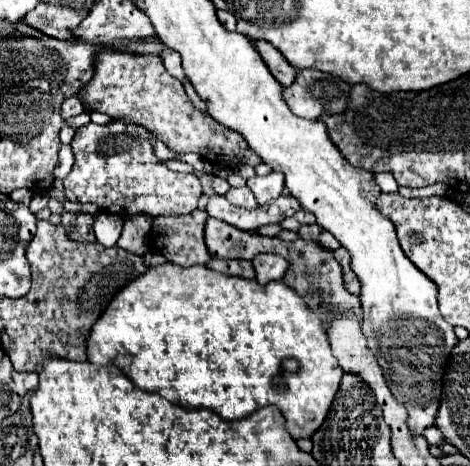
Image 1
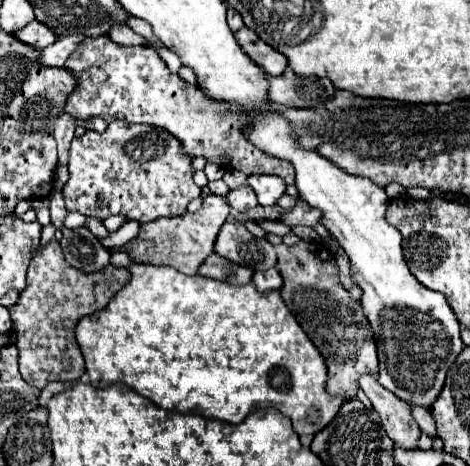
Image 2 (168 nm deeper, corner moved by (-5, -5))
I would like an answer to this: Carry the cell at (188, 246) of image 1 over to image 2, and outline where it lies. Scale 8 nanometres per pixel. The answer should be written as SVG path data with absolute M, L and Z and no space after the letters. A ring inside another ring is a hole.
M207 195L203 205L195 213L185 213L179 217L159 217L155 221L143 223L139 235L131 239L123 251L137 263L145 265L169 265L185 275L195 275L199 265L213 253L215 237L221 225L227 221L231 207L219 195Z

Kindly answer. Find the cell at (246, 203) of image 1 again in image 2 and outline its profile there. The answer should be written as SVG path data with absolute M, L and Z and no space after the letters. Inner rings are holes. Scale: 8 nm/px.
M241 185L233 191L229 191L229 195L225 199L235 211L249 211L249 209L259 205L257 199L255 199L255 191L251 191L249 185Z

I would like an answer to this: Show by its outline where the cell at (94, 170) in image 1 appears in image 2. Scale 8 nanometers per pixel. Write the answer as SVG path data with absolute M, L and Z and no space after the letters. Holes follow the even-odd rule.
M111 121L105 133L87 131L71 141L69 181L63 187L67 211L79 211L99 221L111 215L125 215L131 221L147 223L157 217L175 217L187 211L187 203L201 195L193 183L193 157L183 151L179 139L153 125L129 125Z

